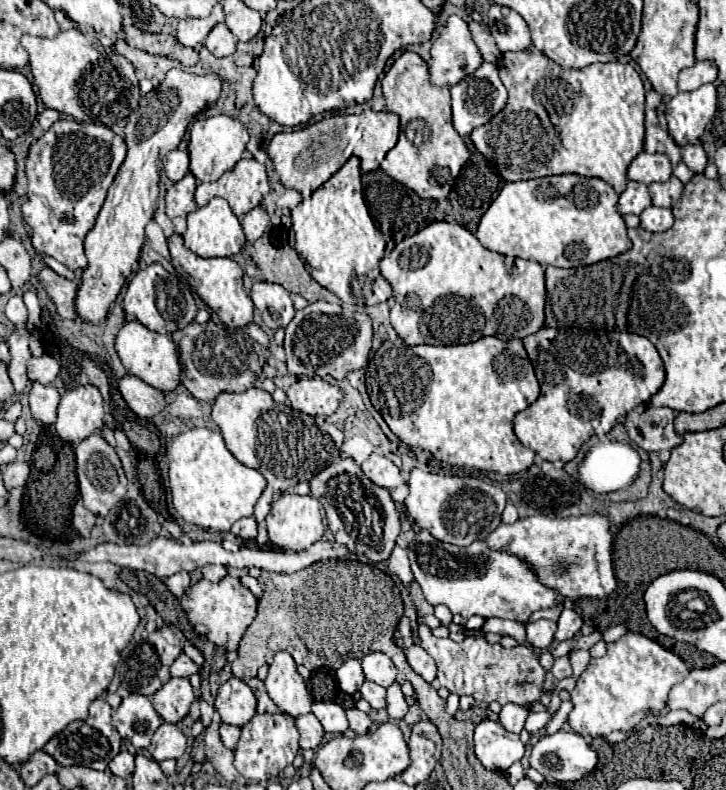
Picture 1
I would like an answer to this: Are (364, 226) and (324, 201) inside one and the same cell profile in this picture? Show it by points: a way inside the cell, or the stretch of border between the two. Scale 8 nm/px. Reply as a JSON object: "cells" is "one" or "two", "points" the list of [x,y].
{"cells":"one","points":[[357,218],[337,198]]}

